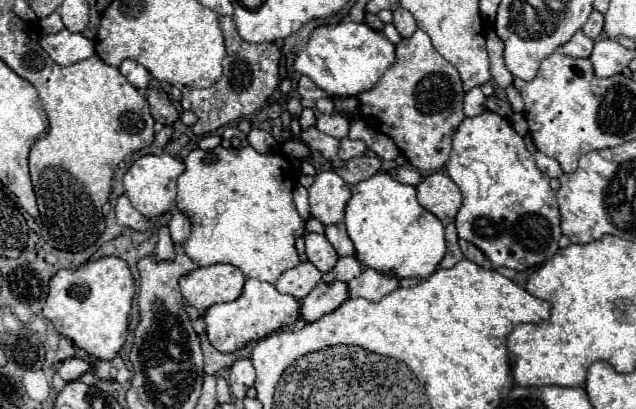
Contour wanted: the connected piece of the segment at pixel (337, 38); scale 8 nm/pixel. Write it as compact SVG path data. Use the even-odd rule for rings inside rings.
M342 21L336 25L322 25L316 27L310 33L310 41L304 47L304 51L300 51L294 59L294 71L298 75L306 75L310 77L316 87L320 87L326 95L330 97L352 97L352 95L360 95L368 89L372 89L378 79L384 75L384 71L396 61L396 47L394 43L390 43L386 39L386 35L382 31L376 31L372 27L368 27L364 21L362 23L354 23L354 21Z

